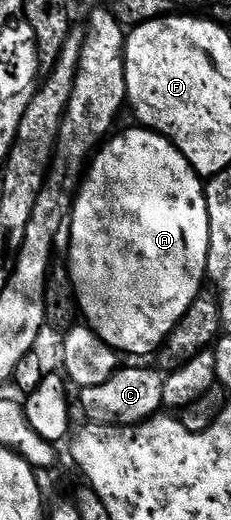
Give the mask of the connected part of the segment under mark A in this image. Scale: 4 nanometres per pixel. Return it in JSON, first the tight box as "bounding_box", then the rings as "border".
{"bounding_box":[67,125,209,355],"border":[[[140,125],[134,126],[134,128],[134,131],[125,131],[122,135],[114,134],[92,156],[91,162],[88,164],[87,174],[80,191],[77,192],[77,199],[73,203],[73,213],[67,224],[67,239],[69,235],[67,266],[69,276],[73,278],[75,299],[79,304],[79,311],[84,322],[97,332],[97,336],[108,347],[121,353],[126,351],[129,355],[149,355],[153,350],[154,354],[164,344],[169,334],[175,329],[177,322],[184,317],[189,306],[195,301],[195,297],[200,295],[203,290],[203,284],[207,279],[205,270],[207,269],[207,253],[209,252],[209,218],[207,217],[207,201],[205,200],[205,183],[201,176],[193,172],[192,165],[186,161],[179,148],[170,139],[164,139],[155,131]]]}

